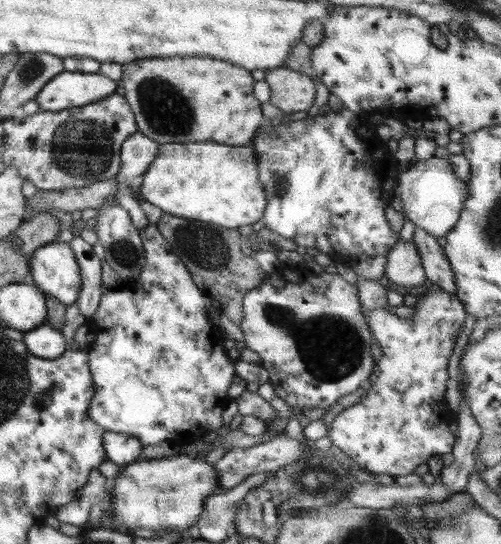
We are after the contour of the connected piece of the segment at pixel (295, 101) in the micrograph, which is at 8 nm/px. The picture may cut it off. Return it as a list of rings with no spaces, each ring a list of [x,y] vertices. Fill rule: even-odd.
[[[285,67],[267,70],[265,83],[271,88],[269,102],[285,113],[309,111],[316,88],[309,76]]]

